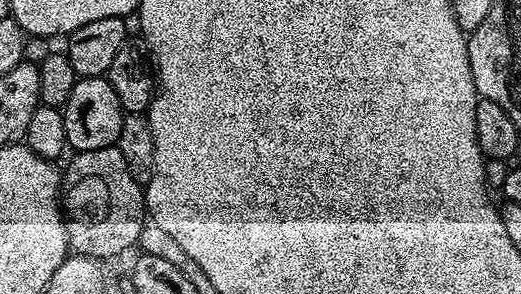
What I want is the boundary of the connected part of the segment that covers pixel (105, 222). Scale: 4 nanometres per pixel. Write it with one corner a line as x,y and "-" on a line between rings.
119,147
77,152
71,158
68,169
65,167
62,172
62,211
68,225
69,249
78,256
106,261
122,255
127,248
135,249
146,223
145,189
130,174
130,166
126,166

